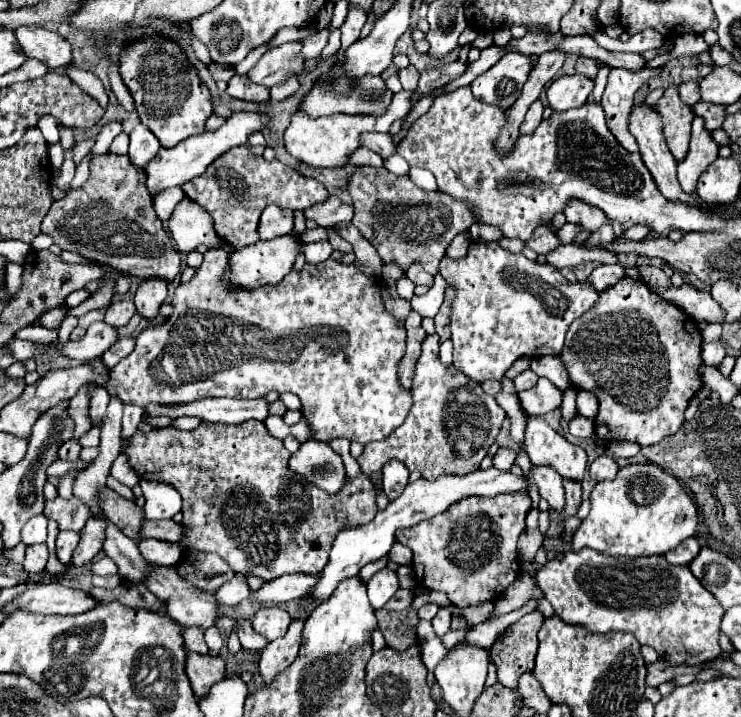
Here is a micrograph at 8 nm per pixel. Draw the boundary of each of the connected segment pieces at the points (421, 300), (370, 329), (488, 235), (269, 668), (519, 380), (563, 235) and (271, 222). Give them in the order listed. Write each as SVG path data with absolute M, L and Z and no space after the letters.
M436 275L434 285L430 287L430 291L426 295L422 295L422 297L414 295L412 297L412 301L410 301L412 309L418 311L422 317L434 319L438 309L440 309L440 305L442 305L442 301L444 301L444 291L446 291L446 281L444 281L442 275Z
M210 249L204 253L204 263L192 277L192 281L182 283L176 289L172 307L174 313L170 319L166 319L160 325L150 325L146 331L142 331L136 337L136 347L134 353L124 357L112 371L110 371L110 381L106 381L106 391L110 397L118 397L122 403L128 405L182 405L182 403L192 403L204 397L240 397L240 399L254 399L254 397L264 397L266 391L290 391L300 397L302 401L302 413L308 417L312 429L316 431L318 441L330 441L334 437L346 437L350 441L358 441L362 445L386 439L396 427L400 427L410 411L412 405L412 393L404 389L398 381L398 363L404 357L406 351L406 327L402 321L398 321L394 315L390 315L382 303L382 281L374 277L366 277L356 265L346 265L334 259L326 259L324 263L310 265L306 263L302 271L290 271L278 285L268 285L260 287L256 291L246 291L246 289L236 289L228 291L222 287L222 275L228 265L230 253L224 249Z
M474 223L468 233L472 233L472 239L478 239L478 241L500 241L504 235L498 227L494 225L486 225L486 223Z
M294 619L288 633L282 639L270 641L268 647L260 653L260 675L266 685L272 683L274 677L296 659L302 645L302 625L304 619Z
M528 369L528 371L520 373L520 375L514 379L514 385L516 385L516 391L526 391L526 389L530 389L536 381L538 381L538 375Z
M566 223L562 229L560 229L560 233L558 233L558 239L560 239L560 243L564 245L564 243L570 243L578 233L580 233L582 229L578 229L578 225L570 225L570 223Z
M268 205L260 217L260 239L274 239L282 235L290 235L294 225L294 211L282 209L278 205Z

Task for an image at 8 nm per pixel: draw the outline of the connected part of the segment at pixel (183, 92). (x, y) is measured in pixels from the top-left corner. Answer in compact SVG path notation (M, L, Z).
M152 33L124 45L120 75L134 97L140 121L150 127L162 147L174 147L182 139L204 131L206 119L212 115L212 95L176 41Z

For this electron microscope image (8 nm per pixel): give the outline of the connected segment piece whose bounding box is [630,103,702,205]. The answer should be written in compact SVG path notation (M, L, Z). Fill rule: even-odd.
M646 103L642 105L634 105L632 107L632 115L630 115L630 133L636 137L638 147L640 147L640 155L644 165L650 169L650 175L654 177L654 183L658 185L658 191L672 201L686 201L686 205L702 205L702 199L698 197L698 193L682 193L682 187L678 185L676 179L676 159L670 153L670 149L666 147L666 139L662 133L662 119L658 117L658 113L654 109L650 109Z

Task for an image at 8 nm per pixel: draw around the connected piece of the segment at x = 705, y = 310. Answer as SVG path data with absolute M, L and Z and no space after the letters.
M684 283L682 287L670 287L668 291L664 291L664 289L654 289L654 287L650 287L652 291L656 291L662 299L666 299L666 301L670 301L670 303L674 303L674 305L678 305L680 309L684 309L688 315L692 315L696 321L708 321L708 323L724 323L724 313L722 313L722 309L720 309L720 305L710 297L710 293L704 293L704 291L698 291L696 287L692 287L692 285L688 285L688 283Z

